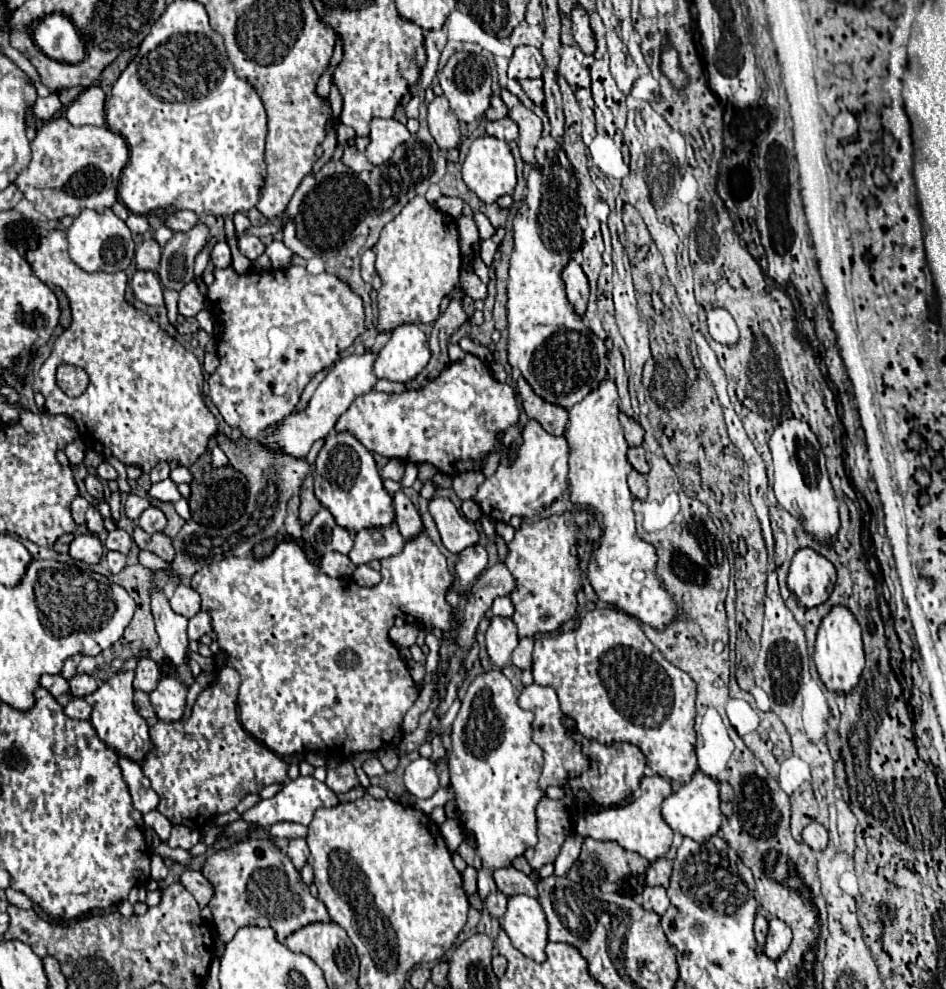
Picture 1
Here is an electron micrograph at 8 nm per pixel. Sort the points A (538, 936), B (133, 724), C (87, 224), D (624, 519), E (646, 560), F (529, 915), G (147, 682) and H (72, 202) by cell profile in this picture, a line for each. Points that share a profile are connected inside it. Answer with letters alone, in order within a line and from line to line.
A F
B
C
D E
G
H

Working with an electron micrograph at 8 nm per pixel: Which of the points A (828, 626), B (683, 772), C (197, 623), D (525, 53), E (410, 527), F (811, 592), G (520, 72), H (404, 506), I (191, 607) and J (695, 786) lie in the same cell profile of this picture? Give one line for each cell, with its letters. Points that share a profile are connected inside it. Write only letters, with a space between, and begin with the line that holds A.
A
B
C
D G
E H
F
I
J

